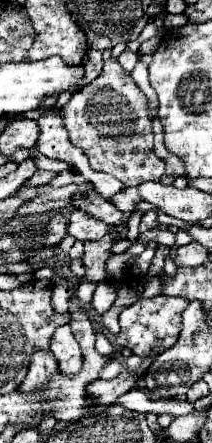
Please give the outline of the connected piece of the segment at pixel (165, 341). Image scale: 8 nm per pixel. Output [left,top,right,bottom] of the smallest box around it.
[116,295,188,359]

